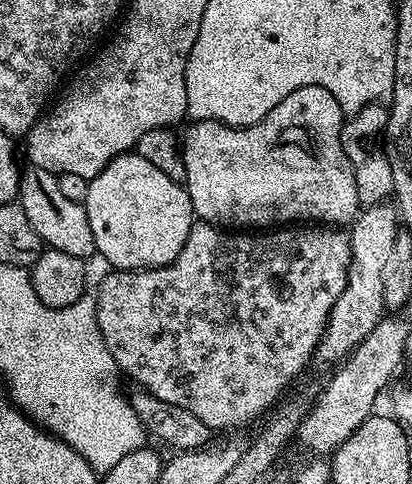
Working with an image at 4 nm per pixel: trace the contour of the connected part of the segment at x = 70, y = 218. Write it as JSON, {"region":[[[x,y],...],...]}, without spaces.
{"region":[[[26,168],[21,174],[19,204],[30,220],[31,227],[39,231],[39,239],[48,248],[67,251],[67,255],[75,255],[82,259],[89,259],[89,256],[97,253],[95,235],[91,235],[91,223],[87,223],[84,204],[66,199],[61,194],[56,173]]]}

